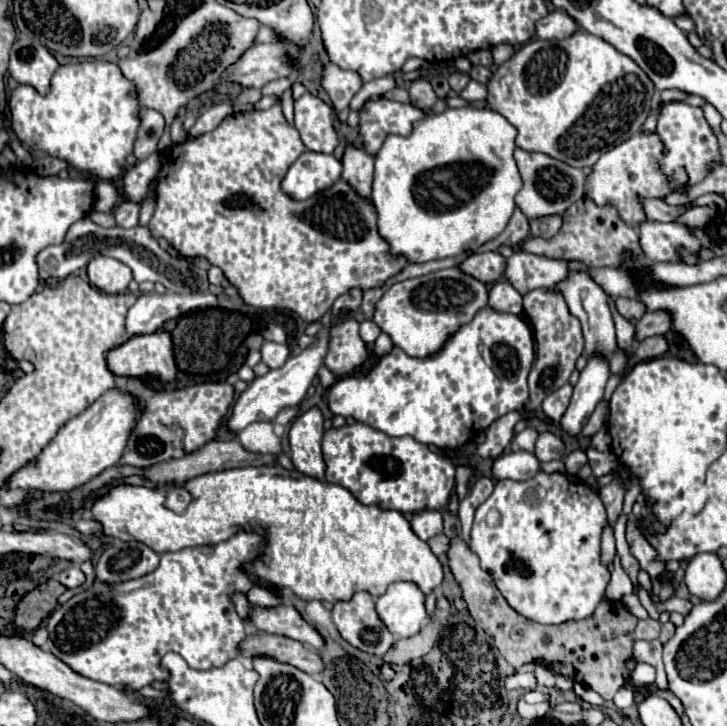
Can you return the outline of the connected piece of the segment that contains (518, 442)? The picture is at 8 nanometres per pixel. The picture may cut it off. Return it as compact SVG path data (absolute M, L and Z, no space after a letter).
M528 427L520 433L516 433L512 437L512 443L510 443L510 449L516 451L516 449L524 449L524 451L534 451L534 443L536 443L536 437L538 437L538 431Z

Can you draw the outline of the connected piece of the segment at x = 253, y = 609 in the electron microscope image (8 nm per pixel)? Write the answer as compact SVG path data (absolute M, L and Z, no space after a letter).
M282 603L276 607L250 605L248 623L254 625L258 631L284 635L302 643L310 643L314 649L322 649L324 645L320 633L312 625L308 625L290 603Z

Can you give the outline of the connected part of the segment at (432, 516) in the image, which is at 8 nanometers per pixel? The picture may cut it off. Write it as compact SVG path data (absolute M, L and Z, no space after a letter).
M420 511L420 513L405 514L407 519L412 519L412 529L414 533L422 539L428 541L430 537L442 533L442 513L440 511Z

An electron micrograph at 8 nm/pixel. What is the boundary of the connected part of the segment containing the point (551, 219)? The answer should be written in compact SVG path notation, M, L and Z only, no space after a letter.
M548 215L548 217L540 217L540 219L532 219L530 221L530 235L534 237L544 237L550 239L560 231L562 219L558 215Z

